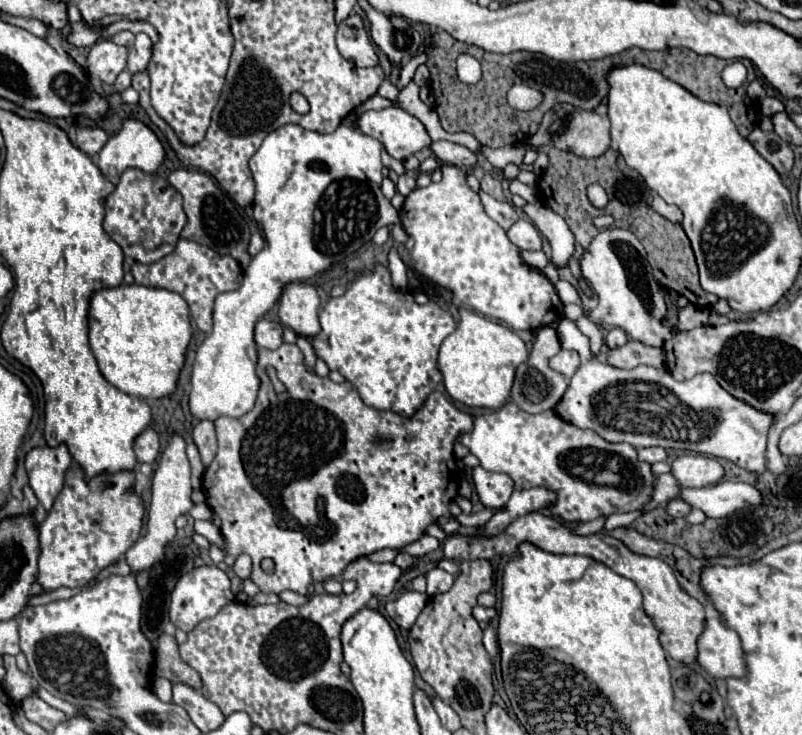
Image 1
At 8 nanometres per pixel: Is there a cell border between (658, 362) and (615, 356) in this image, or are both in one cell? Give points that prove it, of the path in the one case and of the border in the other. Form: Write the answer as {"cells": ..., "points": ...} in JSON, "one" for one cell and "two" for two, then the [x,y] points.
{"cells":"one","points":[[640,348]]}

